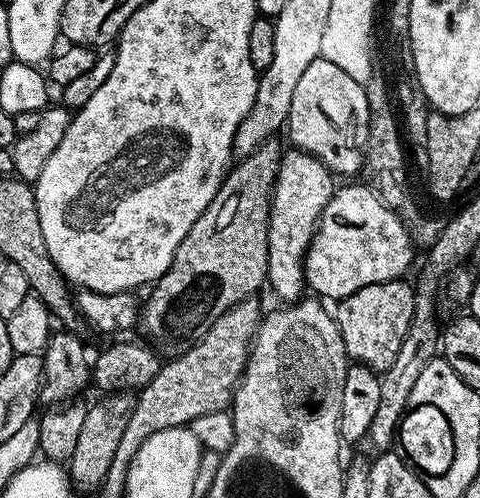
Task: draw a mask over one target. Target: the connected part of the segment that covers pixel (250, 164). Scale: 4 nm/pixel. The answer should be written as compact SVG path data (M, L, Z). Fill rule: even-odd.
M276 137L267 139L262 145L258 145L258 149L254 149L254 153L243 156L243 158L239 160L240 164L237 162L235 166L229 170L228 174L224 177L224 184L220 186L218 193L214 197L214 201L210 201L210 205L206 205L202 217L198 217L198 221L194 221L194 225L190 225L190 233L186 233L186 237L182 237L182 245L178 245L170 269L166 269L166 273L163 277L156 280L154 286L147 292L147 294L149 293L148 300L146 298L143 300L142 310L138 316L138 331L141 331L141 333L145 335L143 338L147 340L161 356L175 357L186 353L199 339L206 337L210 325L214 325L214 321L218 321L218 317L222 317L222 313L226 313L234 305L241 303L243 299L253 298L253 296L257 294L256 290L258 290L260 286L262 288L265 286L268 278L268 218L270 217L270 209L268 207L272 204L272 186L276 184L282 154L282 146L280 147L278 140L279 138Z

